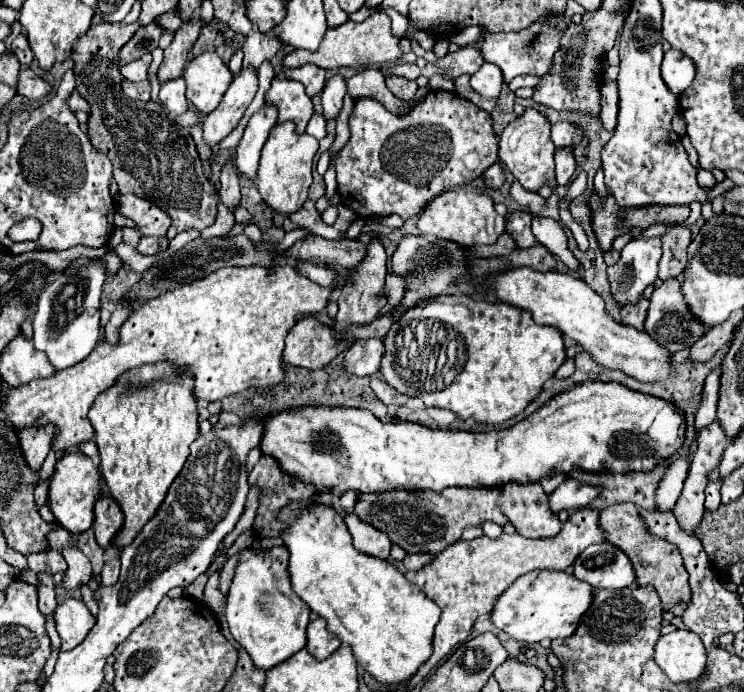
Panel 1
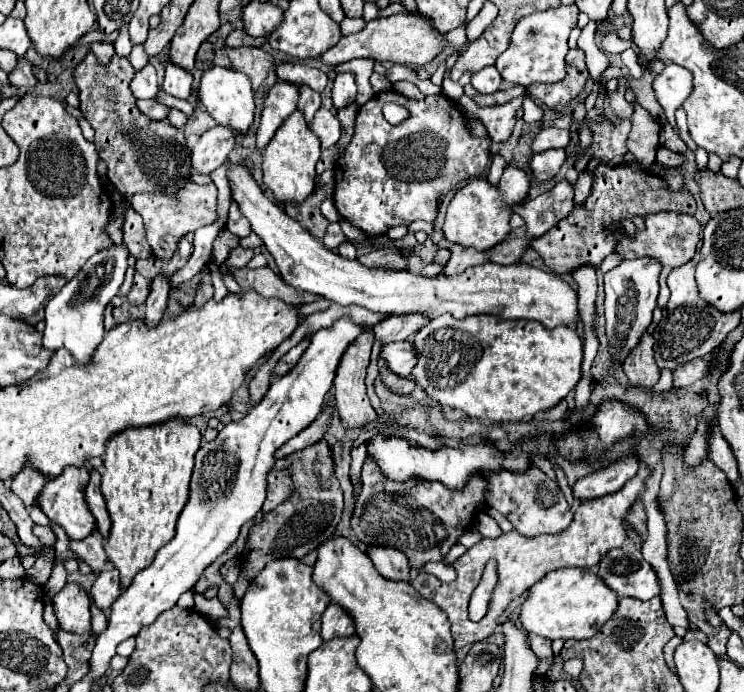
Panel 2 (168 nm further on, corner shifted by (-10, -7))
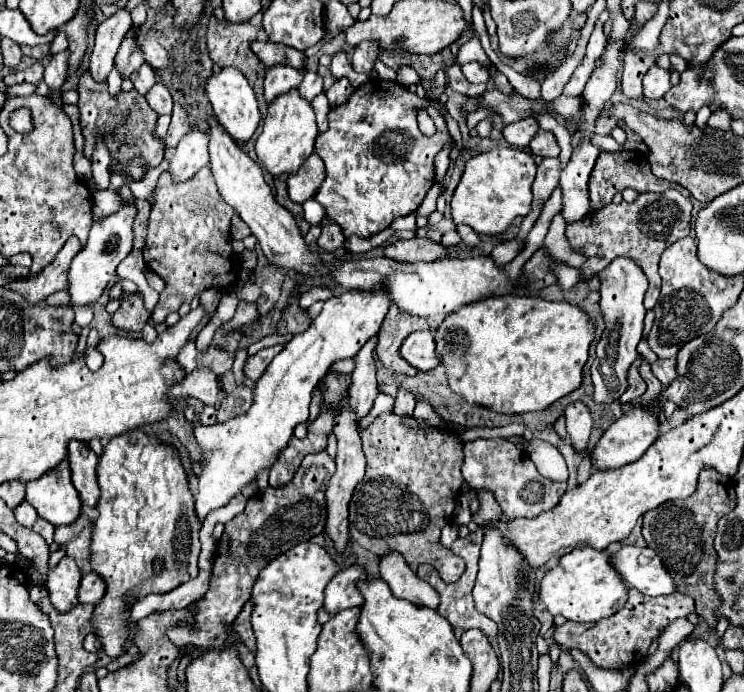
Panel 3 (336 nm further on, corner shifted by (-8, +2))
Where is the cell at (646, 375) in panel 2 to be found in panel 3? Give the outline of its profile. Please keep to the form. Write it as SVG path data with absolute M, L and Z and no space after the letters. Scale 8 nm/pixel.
M639 354L637 360L631 364L631 368L629 368L629 372L627 372L627 382L629 382L629 386L627 386L625 394L621 396L621 402L633 402L633 400L637 400L637 398L647 390L647 384L645 384L645 380L643 380L641 374L639 374L641 362L643 362L643 358L641 358L641 354Z

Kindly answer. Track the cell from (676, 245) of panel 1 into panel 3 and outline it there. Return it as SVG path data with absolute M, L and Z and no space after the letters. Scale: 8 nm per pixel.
M669 190L663 194L651 194L651 192L639 194L639 198L633 204L627 202L621 202L619 206L609 204L599 212L589 212L583 220L571 222L567 226L567 240L573 250L579 250L585 256L589 256L587 264L581 268L585 280L601 272L617 256L635 258L639 266L645 268L645 274L649 278L645 308L651 310L661 290L661 276L657 272L659 258L663 250L667 250L671 244L675 244L681 238L687 238L689 230L691 230L691 200L677 190Z

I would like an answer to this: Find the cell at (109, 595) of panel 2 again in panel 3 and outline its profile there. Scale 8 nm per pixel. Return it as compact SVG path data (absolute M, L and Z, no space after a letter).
M97 572L85 574L81 580L81 588L79 588L79 602L97 604L97 602L101 602L103 594L105 594L105 580L101 576L97 576Z

